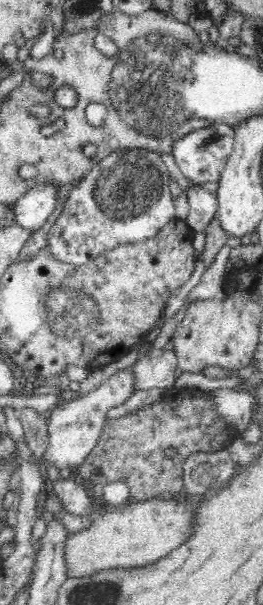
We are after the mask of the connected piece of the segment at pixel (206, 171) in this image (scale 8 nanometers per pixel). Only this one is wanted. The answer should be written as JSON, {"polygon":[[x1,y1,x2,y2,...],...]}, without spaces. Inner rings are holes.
{"polygon":[[222,122,212,123,208,127,185,133,183,138,173,141,171,154,173,154,173,160,179,166,181,174,194,184,204,185,206,182,218,182,225,172,229,156,233,152,235,136,236,127]]}

